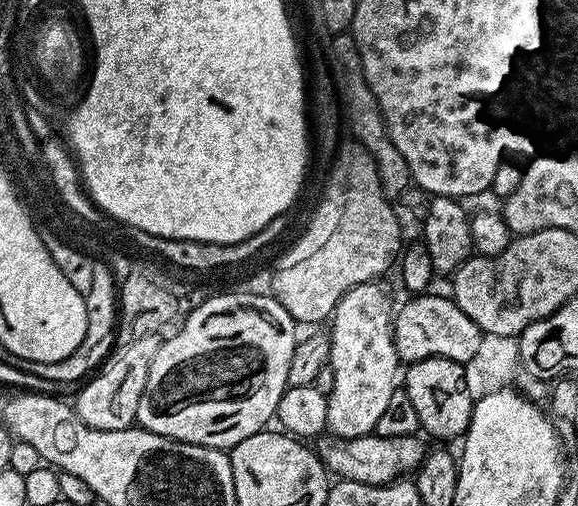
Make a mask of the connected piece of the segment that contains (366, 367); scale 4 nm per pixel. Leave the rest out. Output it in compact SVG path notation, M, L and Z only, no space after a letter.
M366 282L345 292L329 319L329 365L333 370L333 390L327 396L327 430L339 440L372 433L397 388L394 372L379 366L379 354L375 351L375 326L387 318L387 290L379 285L383 284Z

